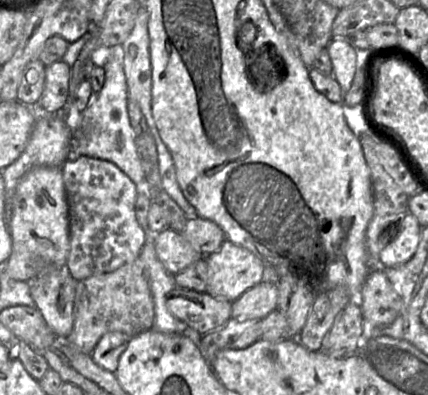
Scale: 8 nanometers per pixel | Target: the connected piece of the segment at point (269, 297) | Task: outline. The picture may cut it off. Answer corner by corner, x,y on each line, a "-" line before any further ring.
260,282
231,302
232,319
261,320
277,310
278,284

